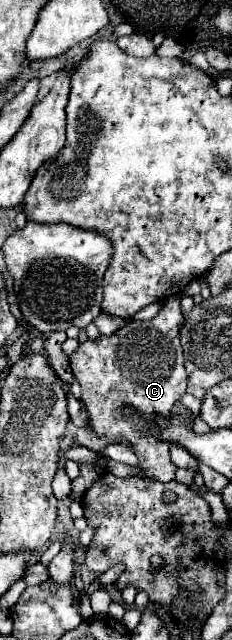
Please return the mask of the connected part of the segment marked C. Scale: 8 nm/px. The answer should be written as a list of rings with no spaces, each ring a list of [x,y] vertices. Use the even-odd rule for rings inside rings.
[[[171,295],[155,319],[131,321],[113,335],[101,335],[89,339],[77,347],[71,355],[71,369],[81,385],[81,401],[89,413],[91,429],[105,437],[107,443],[127,441],[133,453],[139,457],[139,477],[167,483],[175,477],[177,467],[169,457],[169,443],[165,439],[145,435],[145,427],[153,425],[157,417],[167,419],[171,407],[185,393],[187,373],[183,367],[183,351],[179,343],[179,327],[183,313],[179,297]],[[125,407],[133,407],[141,423],[133,423],[121,417]]]

